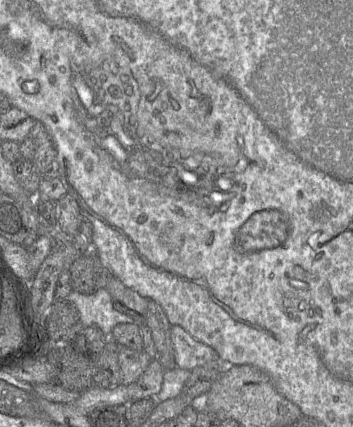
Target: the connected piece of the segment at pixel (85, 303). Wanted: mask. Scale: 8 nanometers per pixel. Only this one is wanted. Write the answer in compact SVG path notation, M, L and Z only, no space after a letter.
M100 288L90 295L72 290L67 300L78 309L83 327L95 326L109 337L117 324L135 323L133 318L113 307L113 300L106 288Z

